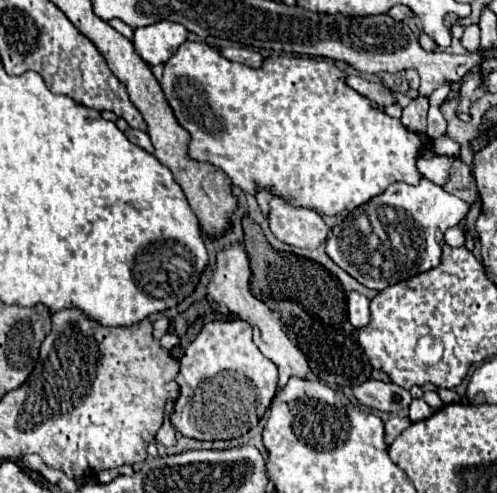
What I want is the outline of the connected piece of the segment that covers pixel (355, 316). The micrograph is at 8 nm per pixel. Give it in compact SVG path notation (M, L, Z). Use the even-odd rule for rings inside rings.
M357 292L349 294L347 312L349 312L349 322L353 324L353 328L363 328L371 320L371 316L369 316L369 300L363 294L357 294Z

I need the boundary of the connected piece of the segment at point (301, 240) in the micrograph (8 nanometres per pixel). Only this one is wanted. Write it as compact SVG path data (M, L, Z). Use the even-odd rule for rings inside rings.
M273 198L269 206L269 228L281 242L299 248L317 248L327 240L329 228L317 212L293 208L281 198Z

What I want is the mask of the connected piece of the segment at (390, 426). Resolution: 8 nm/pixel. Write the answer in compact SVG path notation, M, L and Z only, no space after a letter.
M399 416L389 418L389 420L385 422L385 440L387 440L387 444L391 444L409 424L411 424L409 418L399 418Z

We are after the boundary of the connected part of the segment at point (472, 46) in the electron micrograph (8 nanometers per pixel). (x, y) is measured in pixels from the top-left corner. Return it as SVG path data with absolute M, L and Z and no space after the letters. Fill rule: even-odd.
M471 24L471 26L465 28L465 34L461 38L461 46L469 52L479 48L479 26L477 24Z

